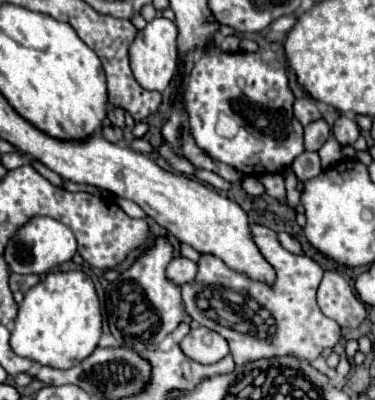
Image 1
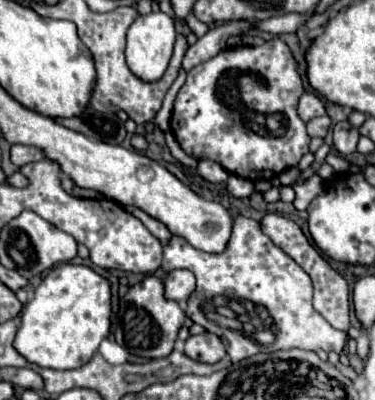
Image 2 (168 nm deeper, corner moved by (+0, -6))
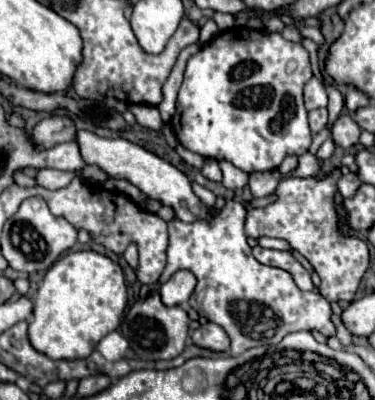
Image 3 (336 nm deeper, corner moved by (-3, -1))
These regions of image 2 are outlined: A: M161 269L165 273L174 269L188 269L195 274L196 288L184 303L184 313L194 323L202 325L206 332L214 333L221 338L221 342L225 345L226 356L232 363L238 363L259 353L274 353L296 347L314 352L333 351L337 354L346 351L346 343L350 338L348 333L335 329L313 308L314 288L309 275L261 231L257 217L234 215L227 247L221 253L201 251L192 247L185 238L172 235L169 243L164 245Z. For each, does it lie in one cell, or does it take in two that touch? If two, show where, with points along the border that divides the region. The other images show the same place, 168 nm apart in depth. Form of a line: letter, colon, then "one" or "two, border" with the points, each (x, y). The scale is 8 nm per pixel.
A: one

